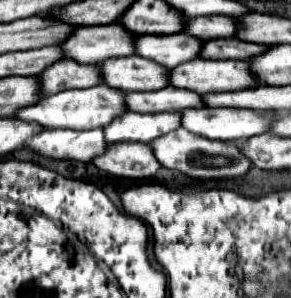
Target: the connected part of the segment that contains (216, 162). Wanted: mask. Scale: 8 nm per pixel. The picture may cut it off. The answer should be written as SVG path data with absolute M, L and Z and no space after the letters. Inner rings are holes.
M185 128L175 130L173 134L167 134L165 138L157 138L157 142L151 142L151 148L155 152L155 158L161 162L161 166L179 170L187 174L189 178L235 178L245 176L251 170L251 160L241 152L241 148L235 142L221 142L221 140L209 140L205 136L197 136Z

